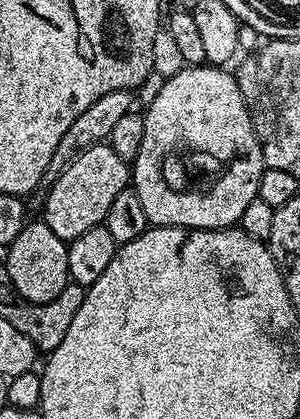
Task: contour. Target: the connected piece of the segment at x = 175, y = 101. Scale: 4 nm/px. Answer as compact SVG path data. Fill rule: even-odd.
M210 64L188 65L178 75L167 78L164 85L152 97L148 109L143 110L144 130L142 131L142 148L139 149L135 161L130 165L130 185L135 189L138 199L142 202L142 208L146 211L146 219L149 226L174 225L177 229L227 229L235 226L242 219L242 211L246 211L247 205L258 197L258 183L265 171L264 156L260 150L260 144L256 138L256 132L252 126L252 120L248 114L246 103L242 99L242 91L238 87L235 76L224 67Z

